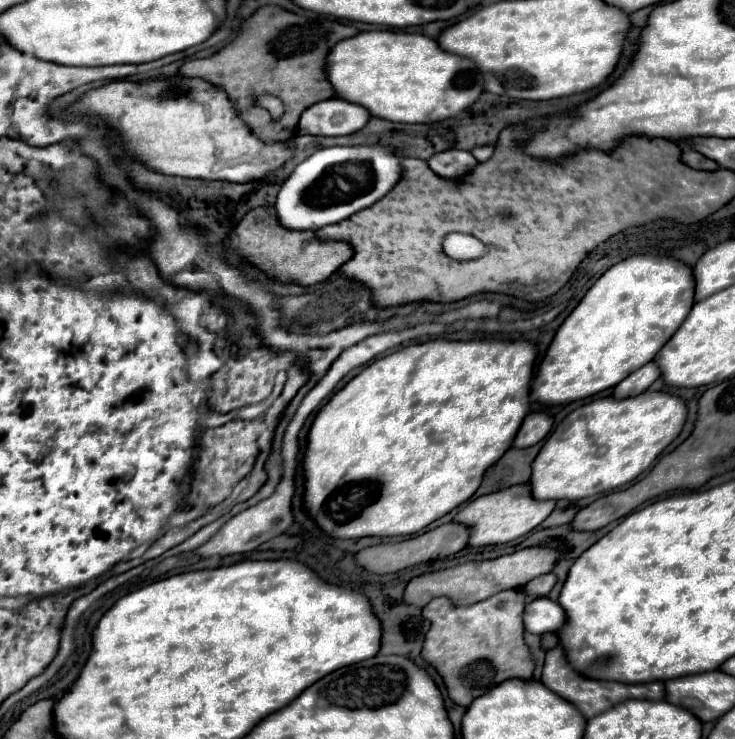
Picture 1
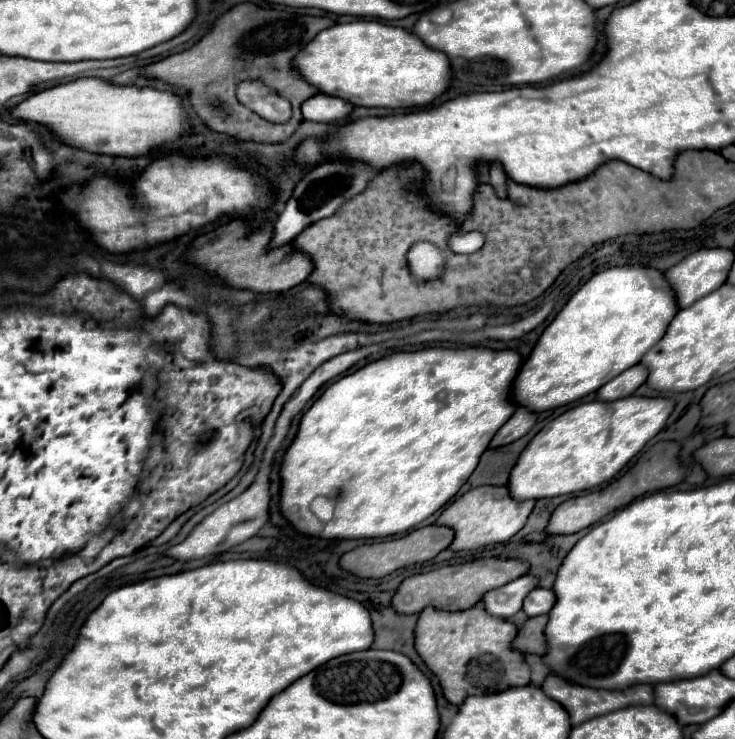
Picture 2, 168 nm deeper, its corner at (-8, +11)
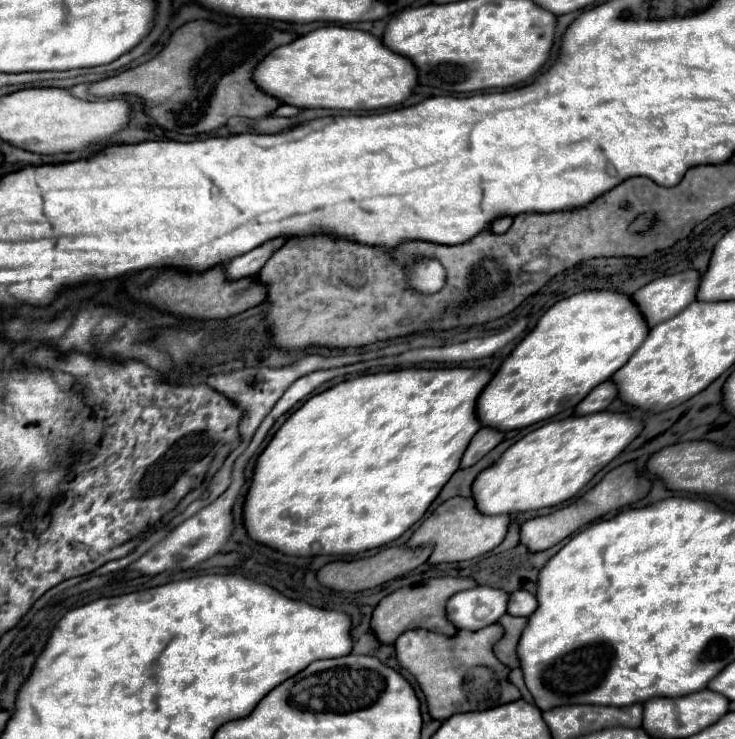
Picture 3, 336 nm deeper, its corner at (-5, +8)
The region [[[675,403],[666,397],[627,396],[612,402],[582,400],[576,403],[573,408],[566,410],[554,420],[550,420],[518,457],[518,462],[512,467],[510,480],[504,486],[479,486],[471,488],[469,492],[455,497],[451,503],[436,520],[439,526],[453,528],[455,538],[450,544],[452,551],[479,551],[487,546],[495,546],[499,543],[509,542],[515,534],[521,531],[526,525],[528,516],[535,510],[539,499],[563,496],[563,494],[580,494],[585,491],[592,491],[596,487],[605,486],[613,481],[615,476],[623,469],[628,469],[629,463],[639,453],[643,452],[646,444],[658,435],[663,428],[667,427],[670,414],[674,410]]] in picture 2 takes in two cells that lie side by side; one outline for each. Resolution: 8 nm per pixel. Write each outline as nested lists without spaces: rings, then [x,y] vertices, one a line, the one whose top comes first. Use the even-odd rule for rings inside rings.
[[[627,396],[612,402],[582,400],[550,420],[518,457],[509,480],[510,495],[522,501],[580,494],[613,481],[646,444],[667,427],[675,403],[666,397]]]
[[[509,485],[504,486],[479,486],[471,488],[469,492],[455,497],[436,520],[439,526],[453,528],[455,538],[450,544],[452,551],[479,551],[487,546],[495,546],[499,543],[509,542],[515,534],[526,525],[528,516],[535,510],[537,501],[534,499],[515,500],[510,495]]]

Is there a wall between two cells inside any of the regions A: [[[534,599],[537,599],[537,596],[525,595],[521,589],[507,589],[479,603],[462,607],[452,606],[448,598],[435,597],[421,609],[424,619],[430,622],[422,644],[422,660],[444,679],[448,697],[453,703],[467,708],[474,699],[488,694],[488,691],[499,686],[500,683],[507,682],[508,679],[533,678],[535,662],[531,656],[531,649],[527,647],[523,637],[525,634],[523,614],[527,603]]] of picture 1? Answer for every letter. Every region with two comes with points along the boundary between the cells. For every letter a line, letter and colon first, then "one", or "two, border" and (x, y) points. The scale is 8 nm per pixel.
A: one

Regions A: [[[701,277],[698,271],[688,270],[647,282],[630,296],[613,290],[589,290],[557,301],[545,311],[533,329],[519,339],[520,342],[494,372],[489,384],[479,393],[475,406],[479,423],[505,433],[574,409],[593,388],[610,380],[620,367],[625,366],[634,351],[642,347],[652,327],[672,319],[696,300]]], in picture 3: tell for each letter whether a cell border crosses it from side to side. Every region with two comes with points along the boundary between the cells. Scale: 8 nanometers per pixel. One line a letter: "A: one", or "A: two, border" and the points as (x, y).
A: two, border (630, 296), (643, 316), (644, 323), (649, 330)

